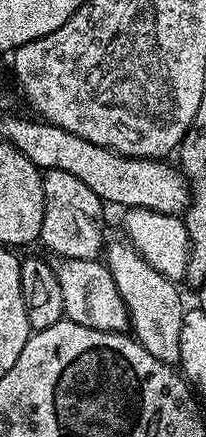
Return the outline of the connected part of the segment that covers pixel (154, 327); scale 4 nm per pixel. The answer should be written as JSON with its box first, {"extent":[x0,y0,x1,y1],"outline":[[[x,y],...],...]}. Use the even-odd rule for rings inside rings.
{"extent":[102,239,186,365],"outline":[[[119,239],[107,241],[102,259],[114,278],[114,286],[118,286],[118,294],[122,294],[122,300],[126,302],[131,335],[163,364],[179,365],[179,338],[186,303],[176,289],[179,288],[177,281],[168,280],[163,272],[154,270],[131,240]]]}

